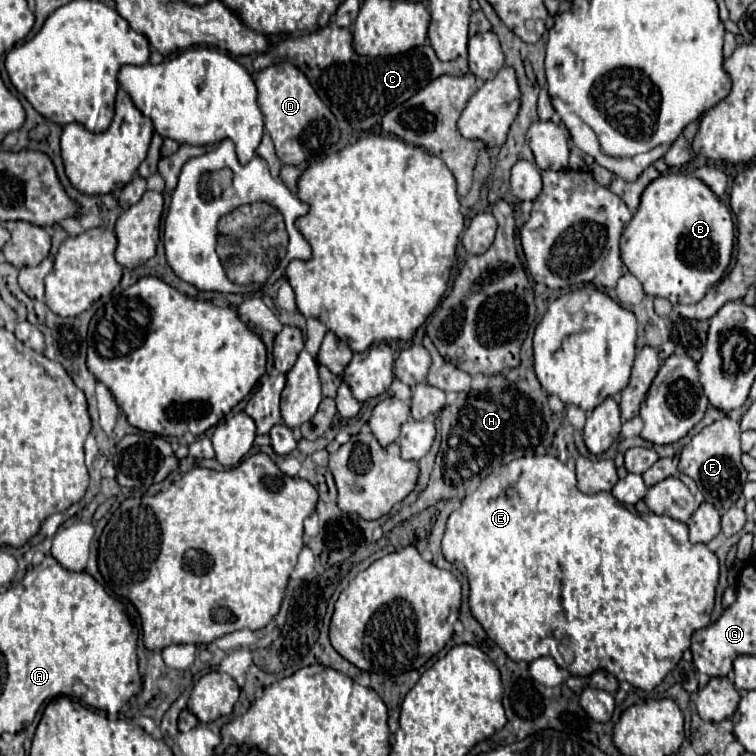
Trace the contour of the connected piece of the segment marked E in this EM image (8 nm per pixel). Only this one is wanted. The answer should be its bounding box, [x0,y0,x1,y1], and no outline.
[442,455,720,691]

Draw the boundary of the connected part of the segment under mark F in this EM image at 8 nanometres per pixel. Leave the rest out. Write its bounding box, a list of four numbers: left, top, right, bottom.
[678,415,746,511]

